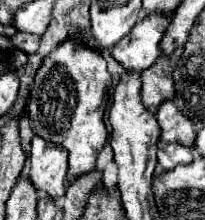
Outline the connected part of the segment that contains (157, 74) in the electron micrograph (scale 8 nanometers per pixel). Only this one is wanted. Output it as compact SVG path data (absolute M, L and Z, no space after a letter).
M176 47L172 55L160 55L156 63L144 69L142 75L142 103L150 109L158 107L166 99L174 99L174 83L172 83L172 67L176 67L182 55L182 47Z

